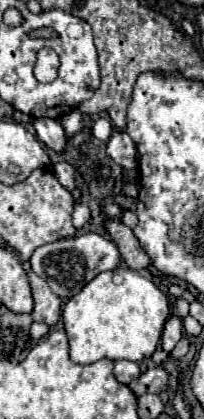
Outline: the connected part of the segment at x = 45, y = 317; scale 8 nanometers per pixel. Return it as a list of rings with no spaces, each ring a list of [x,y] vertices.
[[[29,269],[29,283],[33,289],[33,299],[35,299],[35,309],[31,313],[33,321],[55,325],[61,317],[61,299],[49,289],[45,279],[37,277],[31,269]]]

